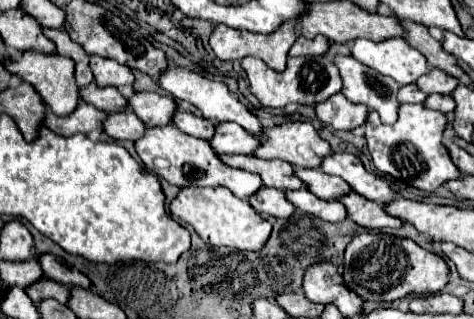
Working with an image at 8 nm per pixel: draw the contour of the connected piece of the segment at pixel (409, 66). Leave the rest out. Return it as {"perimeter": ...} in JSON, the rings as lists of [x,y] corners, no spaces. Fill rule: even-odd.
{"perimeter":[[[359,38],[355,40],[351,54],[361,64],[381,72],[383,76],[391,76],[399,86],[415,84],[419,76],[429,72],[427,58],[417,48],[409,46],[407,40],[401,38],[383,42]]]}

